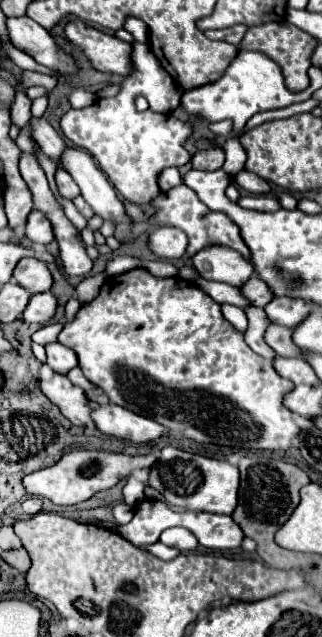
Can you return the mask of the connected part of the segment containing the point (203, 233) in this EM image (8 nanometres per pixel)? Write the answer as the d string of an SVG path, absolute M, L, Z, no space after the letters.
M188 186L170 188L168 192L160 192L156 196L156 200L152 200L150 204L156 212L150 216L148 222L132 222L132 232L130 232L132 238L140 236L146 230L152 230L154 226L178 226L188 236L188 248L186 248L188 256L198 252L198 248L202 248L202 244L210 244L210 240L218 240L218 244L230 244L230 248L242 252L242 256L246 256L246 260L250 260L248 246L244 244L244 240L240 236L240 228L224 212L214 212L206 204L202 204L196 198L196 192L192 188L188 188Z

